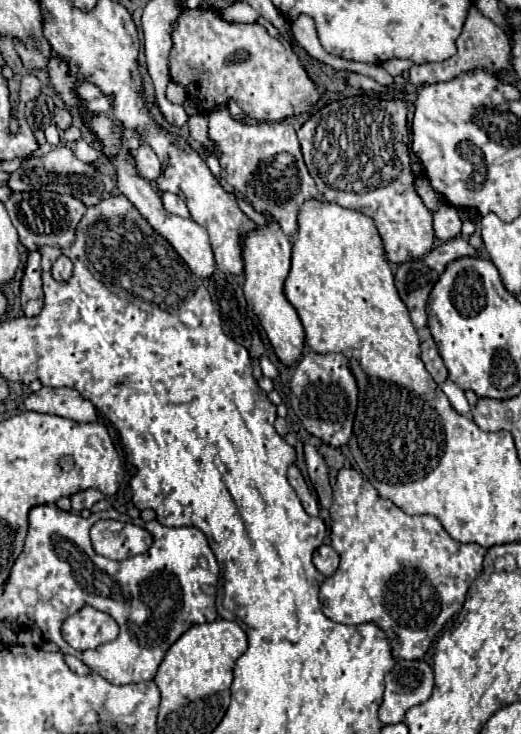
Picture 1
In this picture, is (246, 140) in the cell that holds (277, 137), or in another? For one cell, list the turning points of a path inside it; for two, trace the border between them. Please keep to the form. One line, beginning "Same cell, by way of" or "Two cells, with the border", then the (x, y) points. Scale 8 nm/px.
Same cell, by way of (254, 135)

